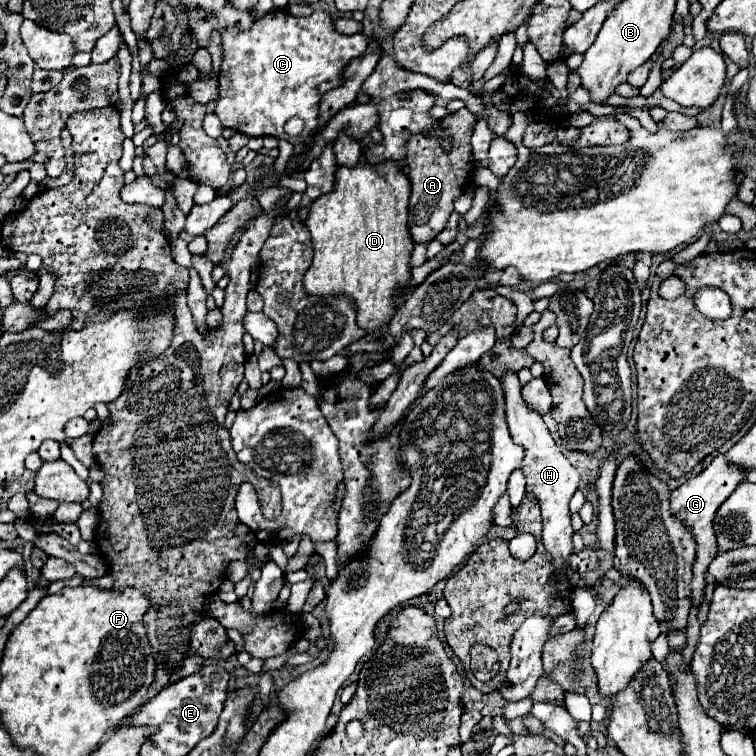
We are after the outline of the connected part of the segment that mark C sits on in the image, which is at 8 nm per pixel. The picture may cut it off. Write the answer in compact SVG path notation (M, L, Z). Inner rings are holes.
M272 10L264 14L260 20L254 20L250 30L224 28L222 30L224 62L220 68L218 102L216 102L214 114L220 118L224 128L232 128L246 136L286 138L294 146L296 144L302 146L320 128L318 124L320 98L326 92L342 86L344 68L350 64L350 60L362 56L366 48L368 48L368 38L364 34L352 34L352 36L338 34L332 28L332 18L322 10L316 10L312 16L306 16L306 18L296 18L286 10ZM292 116L300 116L306 122L302 134L296 138L284 132L284 124Z

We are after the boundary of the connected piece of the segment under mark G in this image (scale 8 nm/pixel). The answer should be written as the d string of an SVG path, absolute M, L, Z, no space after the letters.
M716 456L714 462L698 476L692 476L688 482L684 482L680 488L676 488L670 496L670 508L672 514L694 534L696 540L696 560L692 568L692 606L700 606L704 602L704 588L706 588L706 574L708 566L718 554L716 534L714 534L714 516L716 510L722 506L722 502L736 490L736 486L744 480L746 472L740 472L740 468L732 468L724 456Z

